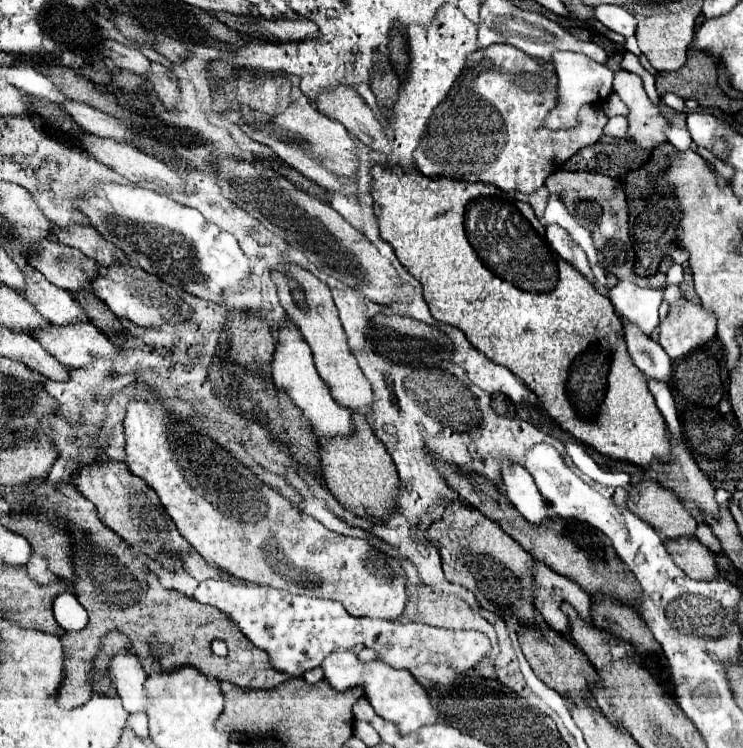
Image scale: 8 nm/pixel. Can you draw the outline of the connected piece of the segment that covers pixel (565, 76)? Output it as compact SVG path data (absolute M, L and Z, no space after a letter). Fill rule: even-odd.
M558 50L552 54L550 64L554 66L554 70L558 74L558 106L550 112L550 116L546 120L546 126L552 130L566 130L566 128L576 126L576 114L578 114L580 106L592 104L592 102L604 102L612 92L614 72L608 70L604 64L598 64L598 62L586 58L584 54Z

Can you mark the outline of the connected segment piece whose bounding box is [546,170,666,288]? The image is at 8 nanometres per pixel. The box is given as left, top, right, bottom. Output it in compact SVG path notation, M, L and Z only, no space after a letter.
M556 170L546 178L546 188L550 194L556 194L564 206L570 210L574 220L584 226L594 240L598 262L602 268L612 272L618 280L630 280L638 286L652 286L662 288L666 282L664 274L656 274L650 278L640 278L634 274L634 250L628 236L628 204L624 196L624 188L618 180L598 174L598 172L568 172L568 170Z

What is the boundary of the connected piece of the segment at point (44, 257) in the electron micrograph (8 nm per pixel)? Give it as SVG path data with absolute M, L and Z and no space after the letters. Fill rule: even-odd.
M46 238L34 258L26 262L38 268L52 284L68 290L70 294L90 288L90 278L98 274L98 264L66 244L58 244Z

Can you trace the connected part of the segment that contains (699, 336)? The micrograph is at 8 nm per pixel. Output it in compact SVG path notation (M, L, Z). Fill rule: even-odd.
M678 286L666 288L664 302L672 306L672 314L668 314L660 324L658 342L672 360L686 356L688 352L706 344L710 338L716 336L714 316L708 314L702 306L696 306L692 302L680 306Z

